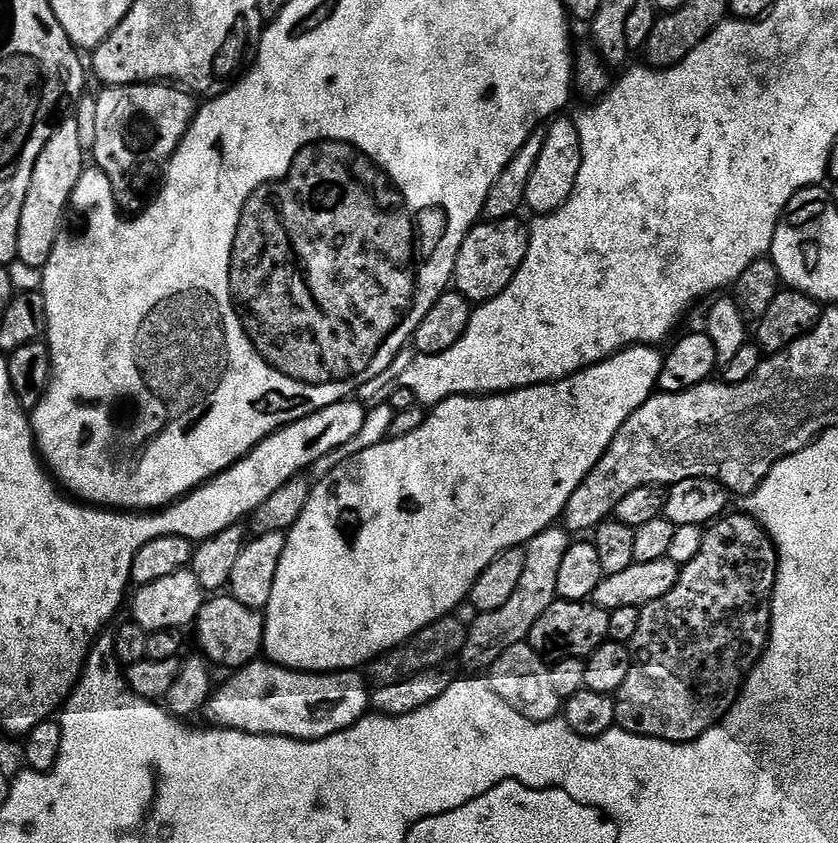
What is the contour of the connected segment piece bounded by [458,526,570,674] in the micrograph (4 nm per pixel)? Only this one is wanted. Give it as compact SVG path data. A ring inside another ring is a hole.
M560 526L546 528L543 532L539 532L533 540L528 541L523 549L523 552L525 551L524 564L522 560L520 577L506 606L498 606L498 610L483 613L478 618L478 622L474 622L474 626L468 629L468 637L458 660L472 671L469 673L483 673L491 668L492 663L511 644L523 644L527 641L534 622L538 622L538 618L542 618L542 614L546 614L546 610L558 598L556 595L558 569L562 567L562 558L566 558L569 543L569 533Z

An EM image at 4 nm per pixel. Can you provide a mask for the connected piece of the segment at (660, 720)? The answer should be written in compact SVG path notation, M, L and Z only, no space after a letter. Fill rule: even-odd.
M725 515L705 531L709 532L701 538L696 557L681 567L674 590L640 609L638 630L630 641L630 674L614 696L616 724L625 732L675 744L696 740L734 707L748 673L768 647L778 553L768 533L753 516L732 515Z

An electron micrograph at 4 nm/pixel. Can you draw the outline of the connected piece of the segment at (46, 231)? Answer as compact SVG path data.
M68 120L61 128L57 127L48 137L46 146L38 158L31 161L30 186L26 190L22 206L22 218L18 222L18 250L16 259L26 262L26 266L34 266L43 270L54 248L59 228L66 219L74 194L74 186L78 186L78 178L86 167L86 144L80 141L80 124L76 120Z

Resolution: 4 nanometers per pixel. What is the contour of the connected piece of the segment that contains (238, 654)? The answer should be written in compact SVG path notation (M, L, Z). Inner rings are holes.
M216 594L205 599L194 631L200 643L199 651L205 660L213 665L221 664L227 670L239 670L261 655L264 647L264 613L242 606L242 602L238 602L231 594Z

